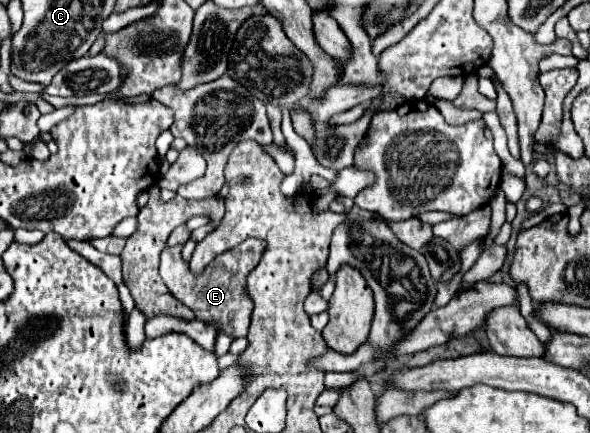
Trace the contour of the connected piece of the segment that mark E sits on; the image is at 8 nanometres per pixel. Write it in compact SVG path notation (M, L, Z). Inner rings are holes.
M248 238L233 247L231 251L225 251L215 261L211 261L201 275L195 275L189 269L189 263L183 261L181 251L183 245L167 247L161 253L161 277L169 291L183 301L199 319L205 323L215 323L221 333L245 337L245 331L249 327L249 317L253 311L253 301L243 291L243 281L247 281L247 275L257 267L259 259L266 249L267 243L260 239Z

